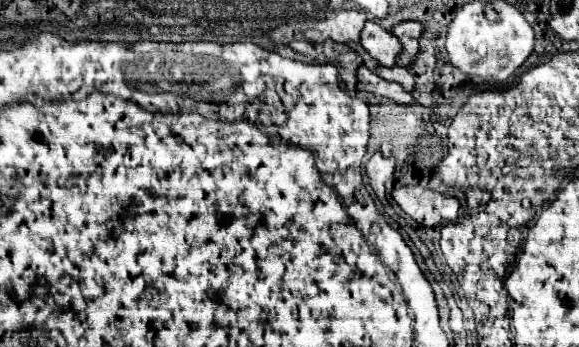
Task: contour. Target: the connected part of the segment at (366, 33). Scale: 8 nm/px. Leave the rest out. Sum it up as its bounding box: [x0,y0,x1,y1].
[359,21,401,67]

